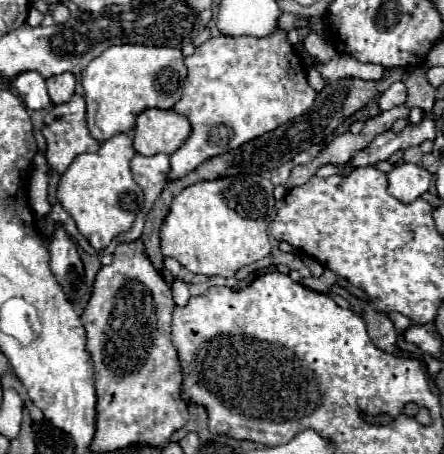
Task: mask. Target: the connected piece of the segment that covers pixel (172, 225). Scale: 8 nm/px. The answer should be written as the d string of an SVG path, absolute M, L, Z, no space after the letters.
M258 174L249 184L229 176L187 186L173 198L173 206L161 226L163 256L179 260L181 266L195 274L235 276L241 266L269 256L271 242L265 218L273 204L273 184Z

